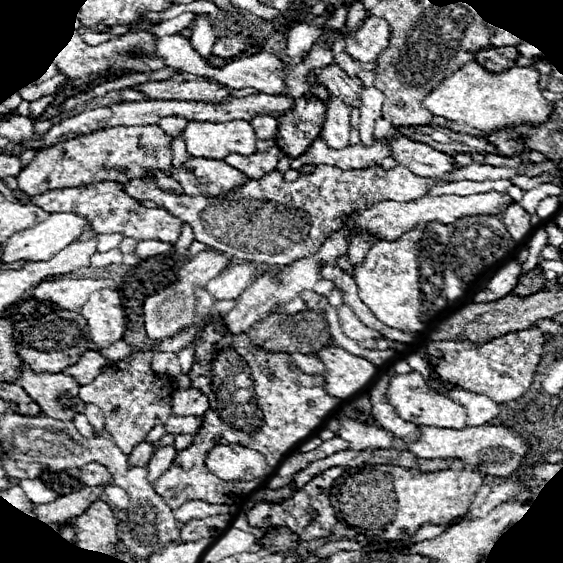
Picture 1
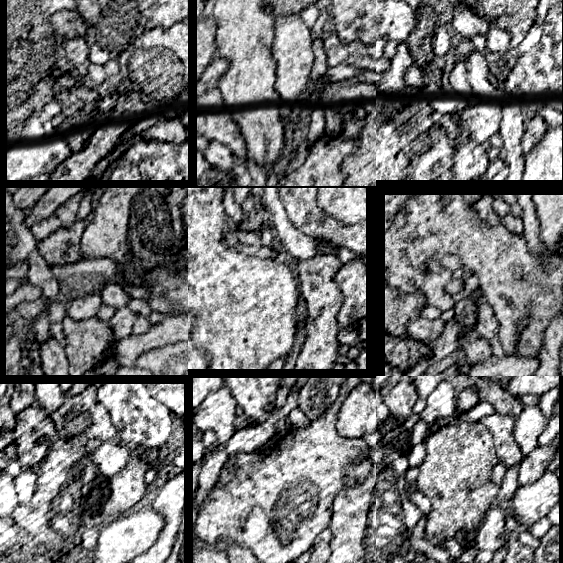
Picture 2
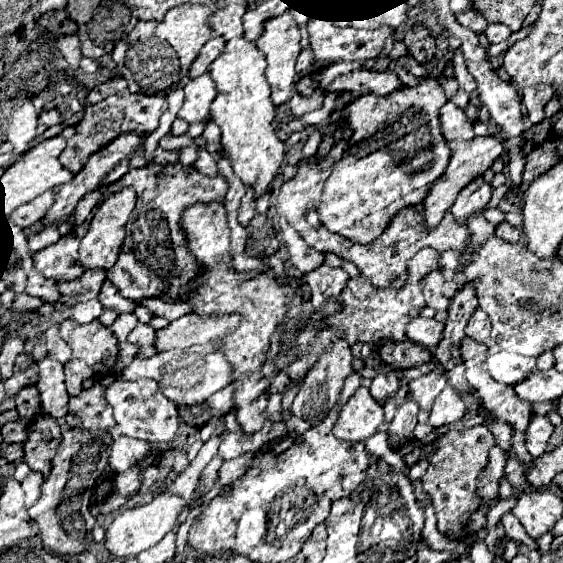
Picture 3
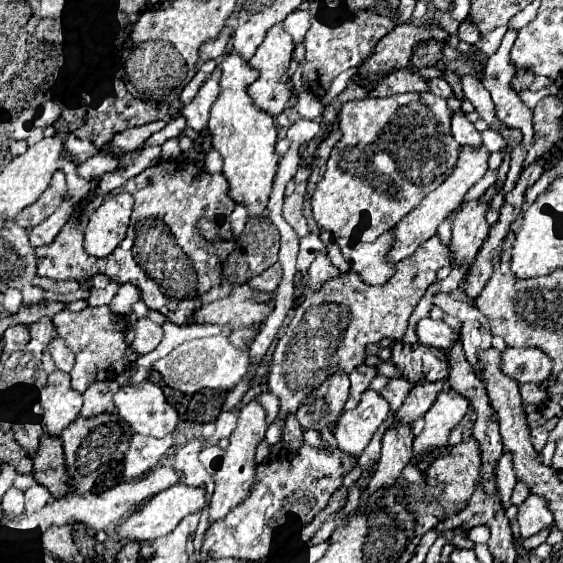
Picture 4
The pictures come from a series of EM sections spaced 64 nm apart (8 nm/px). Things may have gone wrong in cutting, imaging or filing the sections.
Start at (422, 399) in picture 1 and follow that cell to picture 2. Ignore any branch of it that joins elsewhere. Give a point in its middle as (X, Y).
(292, 48)

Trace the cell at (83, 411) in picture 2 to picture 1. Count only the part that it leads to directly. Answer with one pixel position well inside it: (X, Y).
(87, 367)

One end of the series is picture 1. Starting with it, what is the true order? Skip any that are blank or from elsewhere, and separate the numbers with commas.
1, 4, 3, 2

